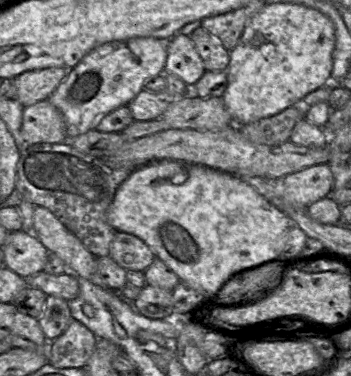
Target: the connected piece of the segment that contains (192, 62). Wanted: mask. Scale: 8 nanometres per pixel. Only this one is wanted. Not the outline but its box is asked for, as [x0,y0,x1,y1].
[165,33,206,86]

